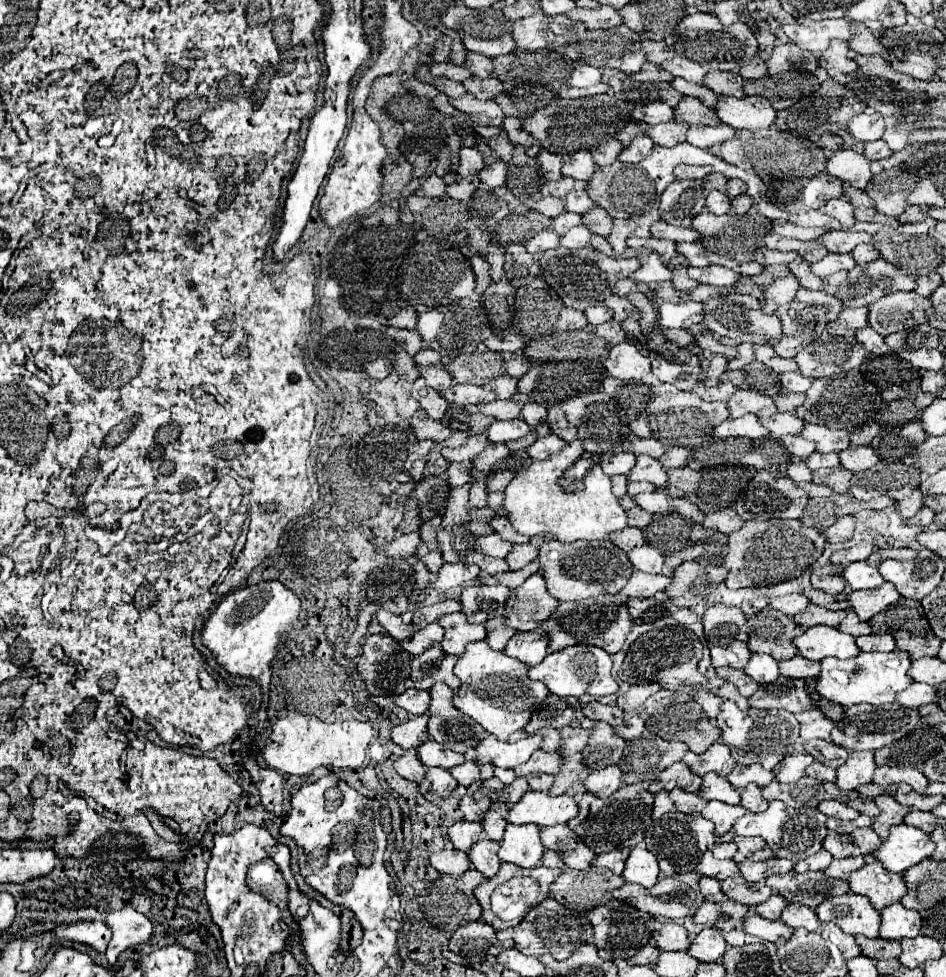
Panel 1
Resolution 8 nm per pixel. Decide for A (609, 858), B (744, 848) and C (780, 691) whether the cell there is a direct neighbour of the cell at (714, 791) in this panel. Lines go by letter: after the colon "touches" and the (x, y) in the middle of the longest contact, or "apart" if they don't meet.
A: apart
B: apart
C: apart

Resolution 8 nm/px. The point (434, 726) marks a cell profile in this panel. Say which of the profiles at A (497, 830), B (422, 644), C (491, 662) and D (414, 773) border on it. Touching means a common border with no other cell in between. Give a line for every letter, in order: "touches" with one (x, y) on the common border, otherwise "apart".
A: apart
B: apart
C: touches (467, 715)
D: apart

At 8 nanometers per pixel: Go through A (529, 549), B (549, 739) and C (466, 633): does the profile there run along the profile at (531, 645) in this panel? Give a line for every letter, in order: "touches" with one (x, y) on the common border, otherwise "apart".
A: apart
B: apart
C: apart

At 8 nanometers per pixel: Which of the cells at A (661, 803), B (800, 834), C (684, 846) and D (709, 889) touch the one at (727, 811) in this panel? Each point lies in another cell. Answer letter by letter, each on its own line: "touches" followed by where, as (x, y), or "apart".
A: apart
B: touches (737, 818)
C: touches (709, 821)
D: apart

